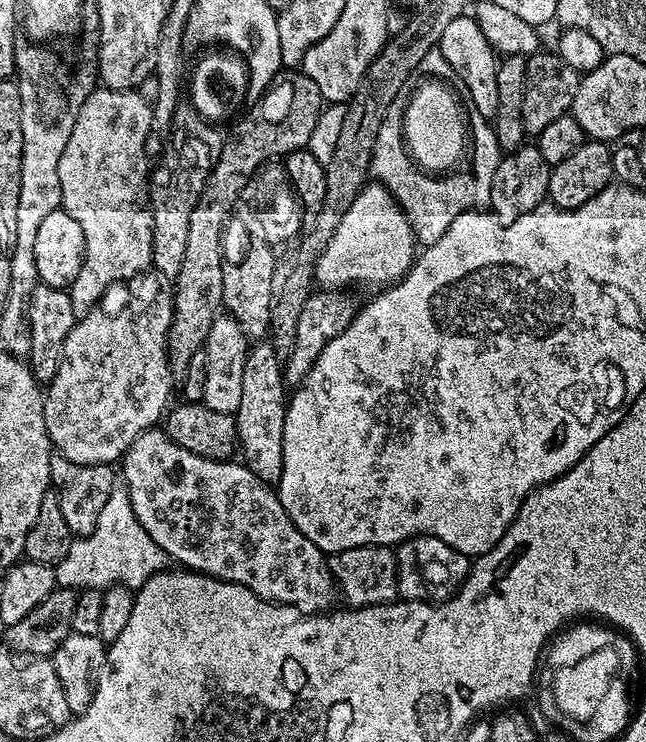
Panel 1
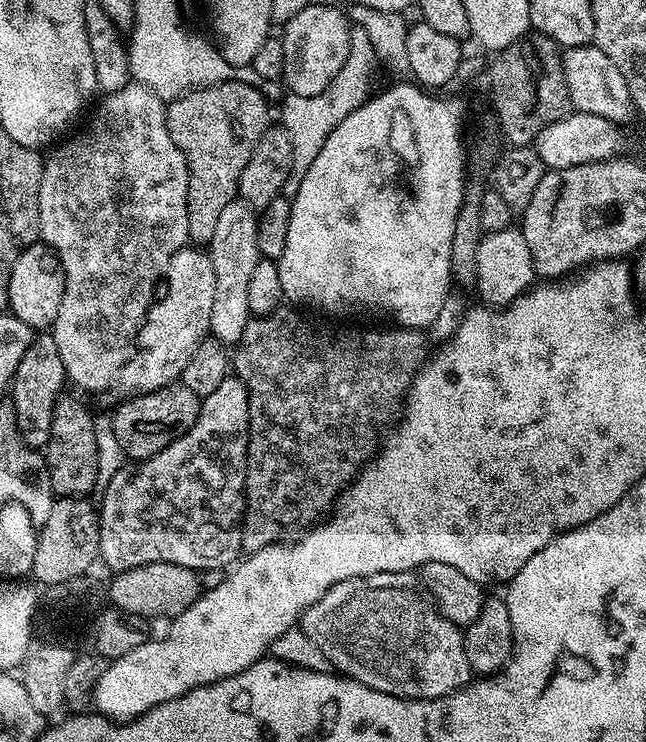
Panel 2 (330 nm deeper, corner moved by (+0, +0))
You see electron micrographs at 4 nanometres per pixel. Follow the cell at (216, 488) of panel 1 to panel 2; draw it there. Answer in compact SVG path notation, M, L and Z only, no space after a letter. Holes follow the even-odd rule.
M383 572L338 582L300 615L298 626L326 654L337 673L403 700L438 700L463 688L474 676L466 662L463 631L436 611L431 596L412 572Z

